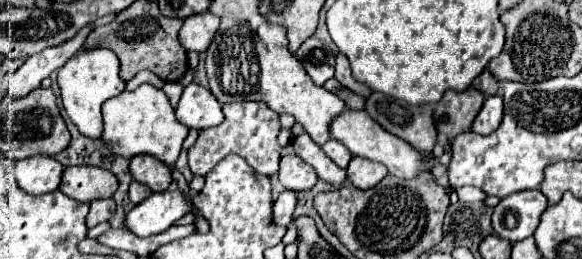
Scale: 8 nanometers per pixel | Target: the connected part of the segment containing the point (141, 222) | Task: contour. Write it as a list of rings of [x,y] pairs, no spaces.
[[[179,188],[173,192],[151,194],[147,200],[137,204],[127,214],[125,226],[141,238],[151,234],[161,234],[177,220],[181,220],[183,216],[195,210],[193,198],[195,198],[193,192],[183,192]]]

